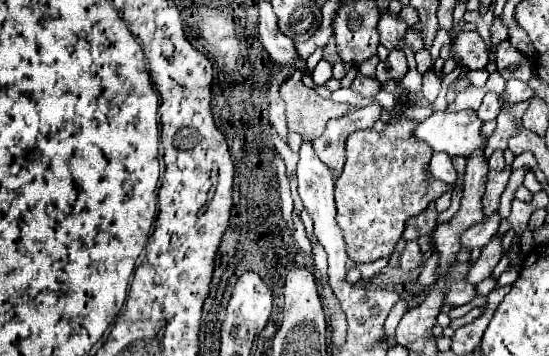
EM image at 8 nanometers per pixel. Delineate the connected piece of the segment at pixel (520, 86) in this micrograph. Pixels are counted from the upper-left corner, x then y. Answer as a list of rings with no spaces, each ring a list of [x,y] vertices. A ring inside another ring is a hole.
[[[511,79],[511,81],[507,81],[507,89],[505,89],[505,93],[507,93],[507,99],[513,103],[521,103],[521,101],[529,101],[531,97],[533,97],[533,89],[527,85],[527,83],[523,83],[523,81],[515,81],[515,79]]]

